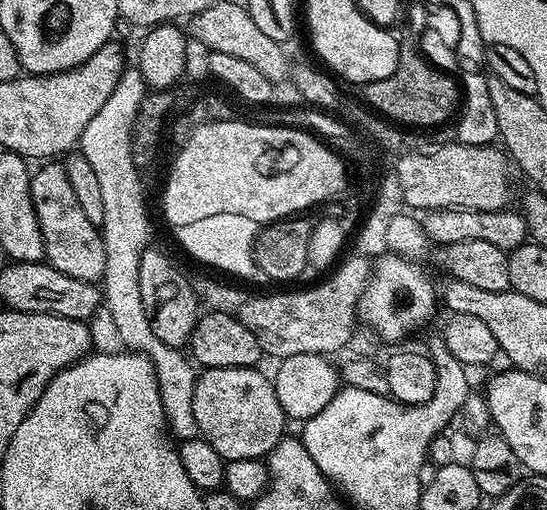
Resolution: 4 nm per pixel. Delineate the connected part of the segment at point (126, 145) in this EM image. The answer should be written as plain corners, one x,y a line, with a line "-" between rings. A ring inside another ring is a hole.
125,70
114,86
114,94
106,98
102,110
90,118
90,126
80,136
78,150
94,166
100,189
104,222
102,235
106,250
106,270
102,281
102,304
108,308
112,328
125,349
142,352
154,366
162,410
169,433
177,441
195,440
200,436
198,422
194,422
194,386
198,375
193,361
181,349
166,346
150,326
138,274
142,254
150,247
148,240
148,208
144,205
141,173
132,157
132,127
146,95
146,85
138,70
-
140,175
140,176
139,176
-
184,356
185,357
184,357
-
193,368
193,369
192,369

